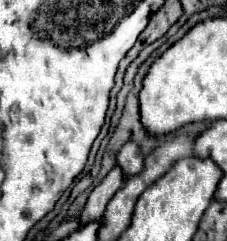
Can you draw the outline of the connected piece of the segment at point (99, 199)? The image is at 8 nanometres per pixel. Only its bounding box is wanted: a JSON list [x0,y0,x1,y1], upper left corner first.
[80,164,124,224]

